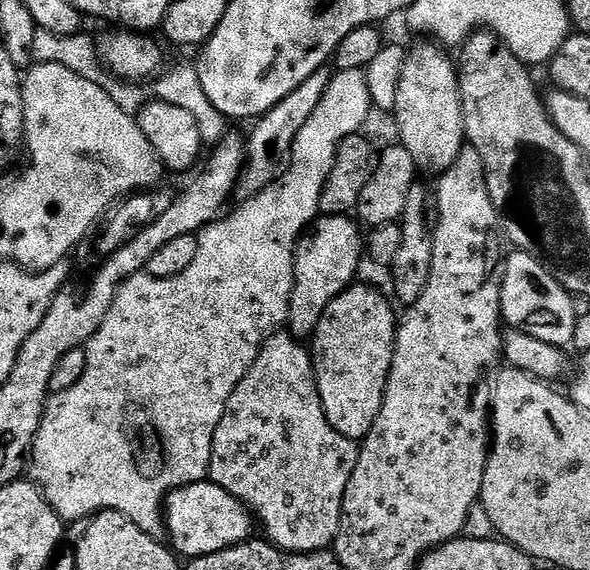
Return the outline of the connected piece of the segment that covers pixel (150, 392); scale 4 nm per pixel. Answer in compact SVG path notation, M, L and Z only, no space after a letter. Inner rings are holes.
M386 44L383 45L380 56L376 56L376 60L372 60L372 64L365 70L338 70L331 77L328 92L324 92L324 100L316 104L316 112L312 112L308 124L304 124L304 128L300 128L300 136L296 136L296 144L292 148L290 158L298 158L298 166L293 166L294 170L287 166L286 171L271 186L264 188L254 198L235 205L234 211L231 209L225 216L204 227L198 234L196 260L192 260L192 264L184 272L171 278L151 278L145 273L140 273L134 278L129 278L118 290L118 295L112 300L112 308L108 308L100 328L84 347L88 356L88 364L84 364L84 376L80 376L80 380L76 380L76 384L72 384L68 392L50 395L42 423L34 437L34 447L28 455L29 481L33 482L54 505L55 510L61 514L63 523L78 522L82 517L85 519L87 516L97 515L100 510L118 510L124 516L131 518L144 532L148 532L153 538L161 539L164 534L166 495L180 486L203 481L209 475L214 433L220 424L220 416L224 416L224 408L228 408L232 392L236 392L236 384L240 384L248 368L252 368L263 342L279 328L286 326L294 287L294 247L310 223L319 217L320 196L332 172L332 164L336 164L336 152L346 137L363 129L362 125L370 118L370 105L373 102L386 112L393 111L396 88L400 84L400 72L404 68L406 56L405 49L401 50L398 46Z

